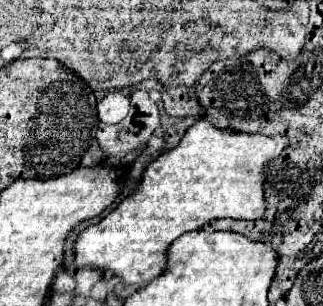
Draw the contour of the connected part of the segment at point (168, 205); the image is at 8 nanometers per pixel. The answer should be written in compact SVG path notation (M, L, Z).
M208 121L194 123L182 141L154 159L138 189L98 225L86 227L76 243L76 265L90 265L120 277L124 283L150 283L166 271L166 251L180 235L202 229L212 219L262 219L266 213L264 167L290 145L284 135L250 135L218 129Z

